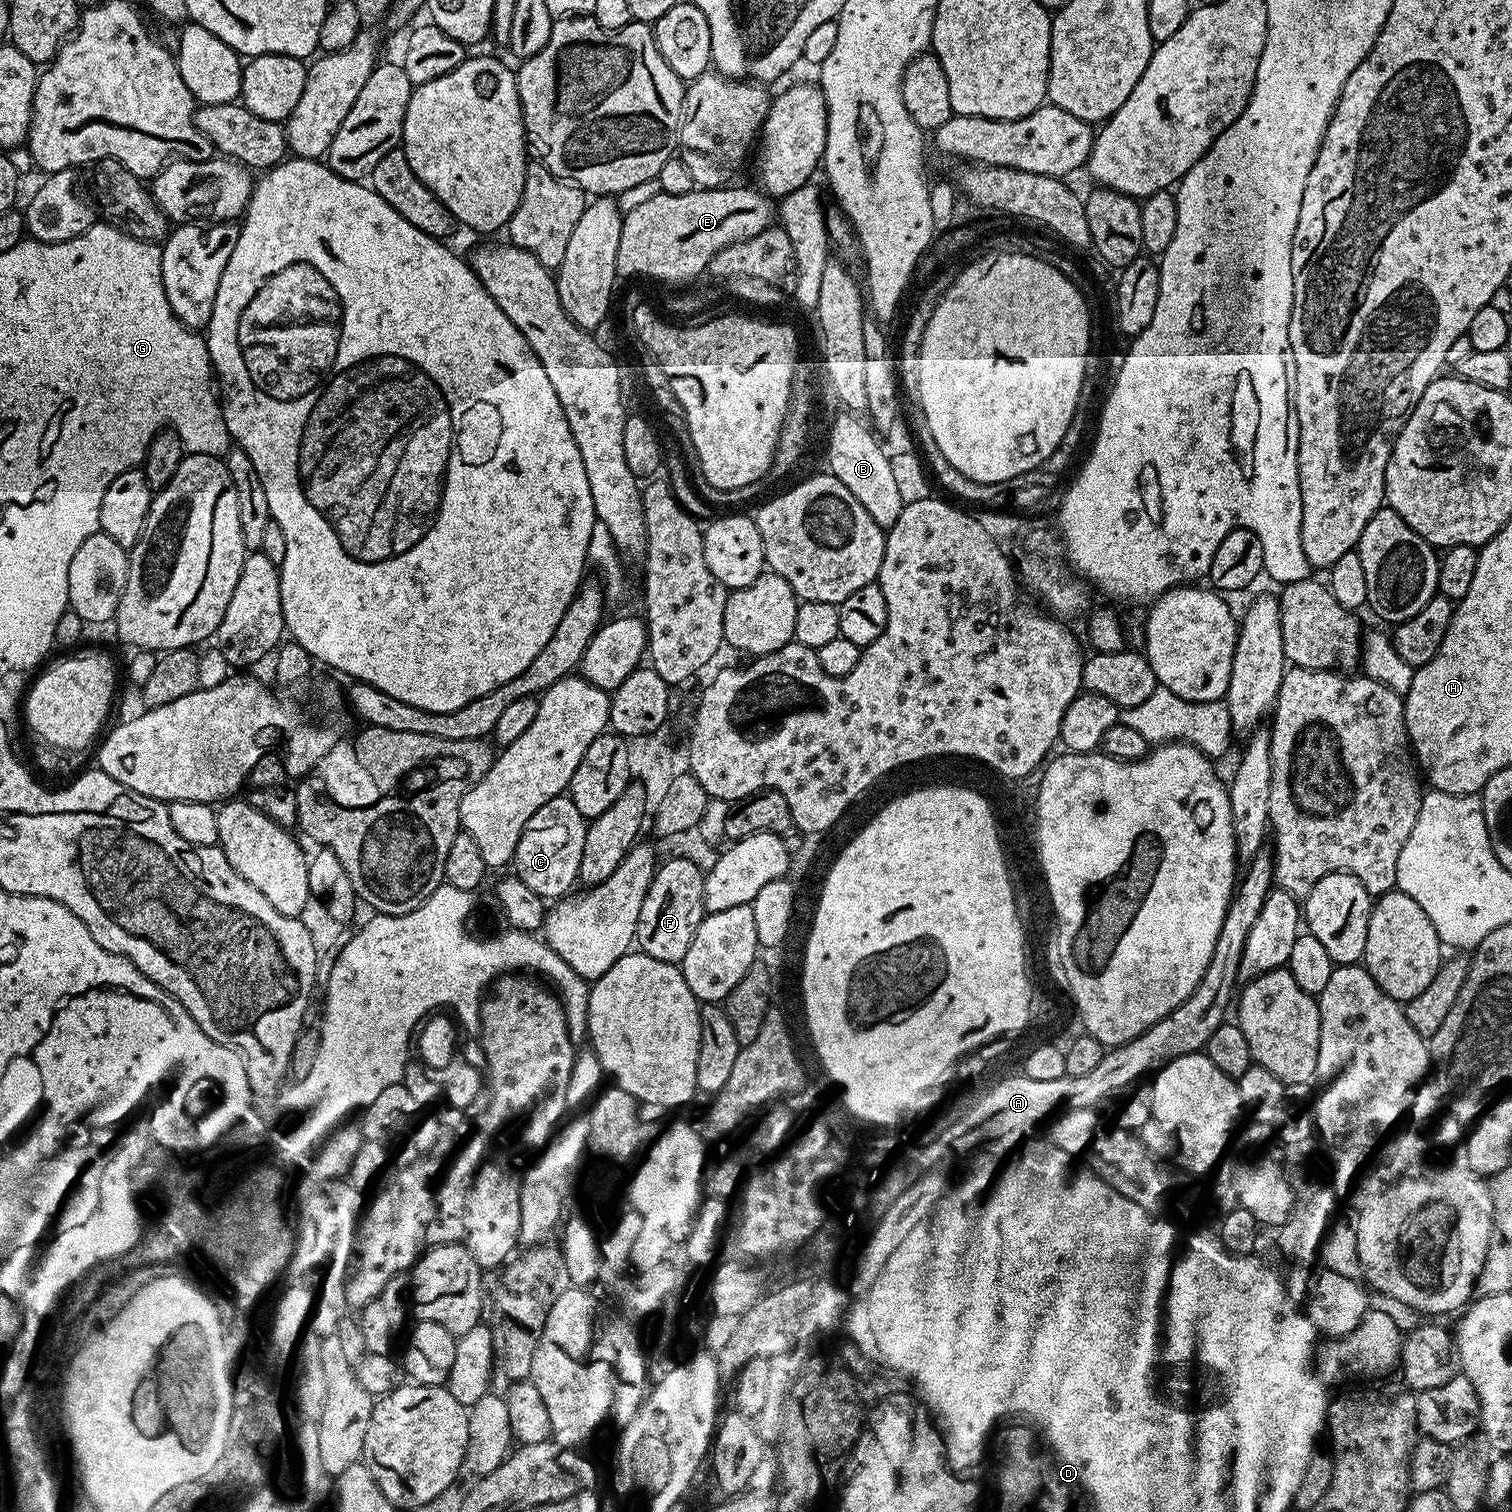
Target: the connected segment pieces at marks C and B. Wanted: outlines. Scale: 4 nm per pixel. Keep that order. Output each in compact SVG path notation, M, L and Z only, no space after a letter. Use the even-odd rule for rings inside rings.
M556 796L546 802L534 812L523 828L522 836L515 847L513 873L545 900L557 900L566 896L578 878L587 825L586 818L574 805L571 797Z
M843 414L832 424L832 429L828 432L828 464L831 475L838 478L838 482L842 482L842 486L846 486L846 490L850 490L850 494L854 494L854 498L858 498L858 502L862 502L866 514L870 514L870 518L874 518L874 522L878 522L878 526L882 529L889 529L894 526L894 522L898 522L898 514L902 514L904 509L904 499L902 493L898 491L898 486L894 483L894 473L890 470L890 456L882 445L876 441L877 433L873 431L867 423L866 425L852 414Z

